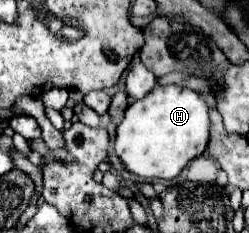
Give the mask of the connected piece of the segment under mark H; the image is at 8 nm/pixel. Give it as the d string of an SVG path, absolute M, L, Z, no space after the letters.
M142 62L130 66L126 76L126 94L134 102L130 102L122 122L116 128L114 150L128 172L142 178L172 180L190 160L200 156L208 146L208 104L200 98L198 92L190 88L154 86L156 76Z

